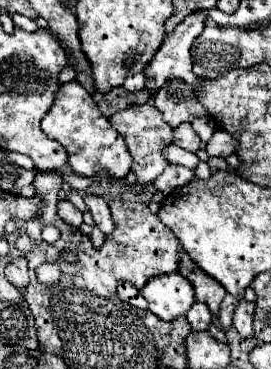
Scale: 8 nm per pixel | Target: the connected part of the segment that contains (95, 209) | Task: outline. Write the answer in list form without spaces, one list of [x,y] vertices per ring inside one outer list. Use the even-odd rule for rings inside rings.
[[[85,194],[85,204],[95,220],[95,224],[101,228],[103,234],[111,234],[113,232],[113,218],[111,218],[111,212],[109,212],[109,206],[107,202],[101,198],[101,196],[95,196],[95,194]]]

